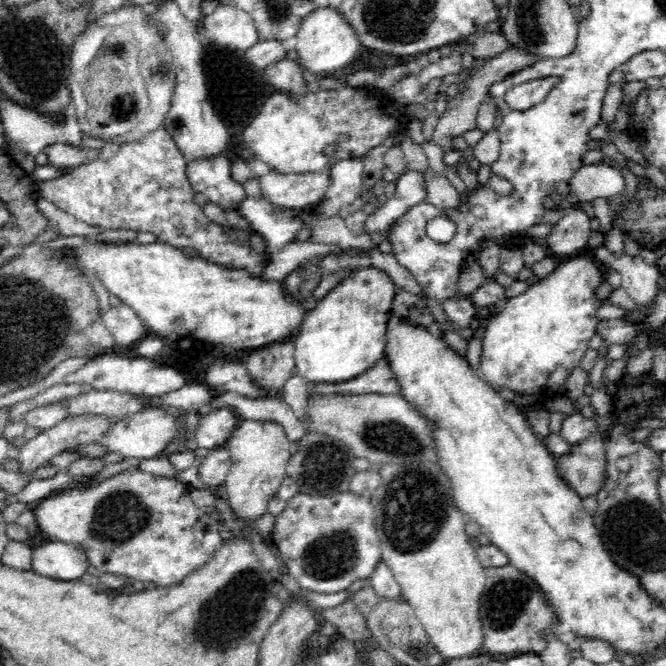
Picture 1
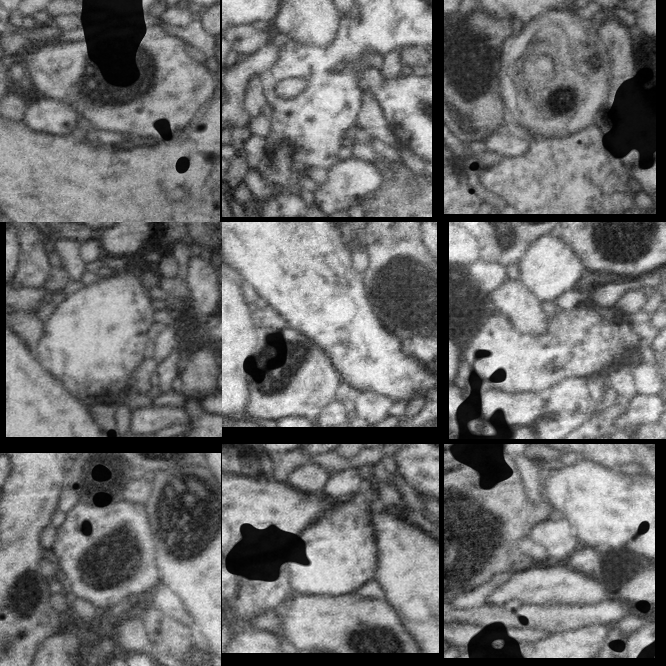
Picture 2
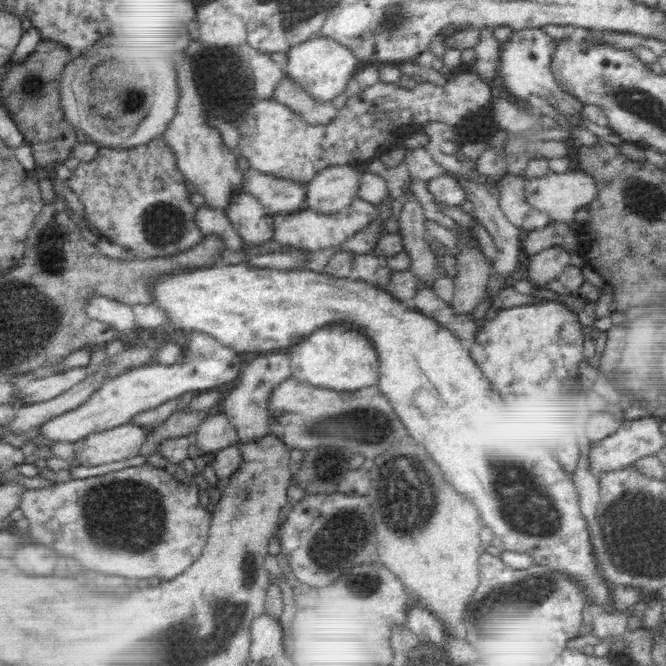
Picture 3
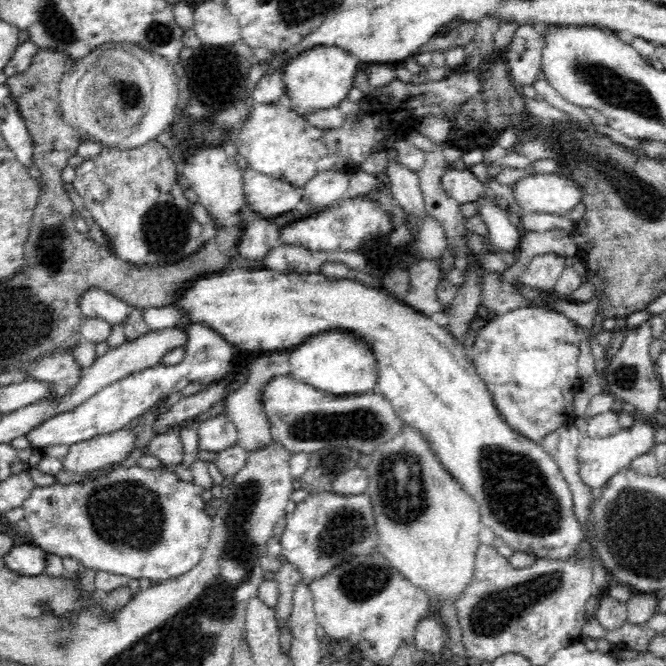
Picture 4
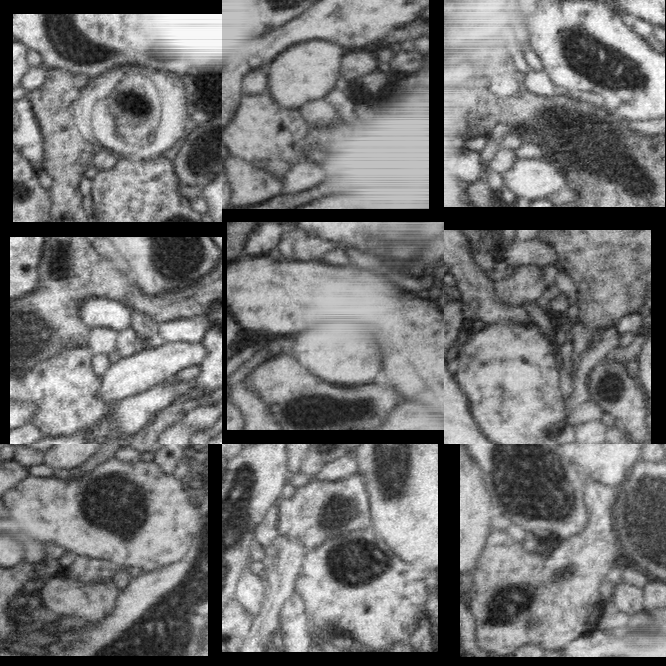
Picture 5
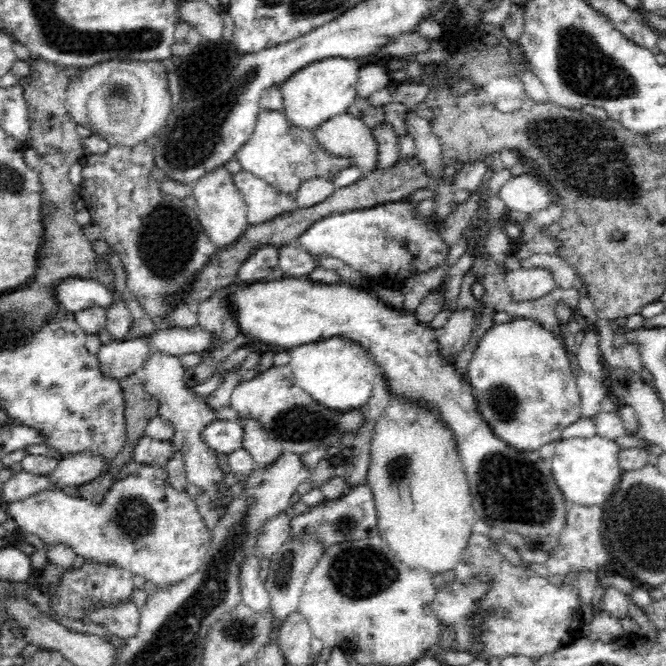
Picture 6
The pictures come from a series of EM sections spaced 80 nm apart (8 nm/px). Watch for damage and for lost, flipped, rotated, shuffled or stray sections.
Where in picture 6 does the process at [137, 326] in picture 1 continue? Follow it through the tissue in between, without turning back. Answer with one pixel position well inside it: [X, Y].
[74, 295]

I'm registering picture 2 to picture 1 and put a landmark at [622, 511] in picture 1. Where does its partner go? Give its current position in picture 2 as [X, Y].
[393, 272]

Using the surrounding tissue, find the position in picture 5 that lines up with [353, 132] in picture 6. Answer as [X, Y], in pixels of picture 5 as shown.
[338, 119]

